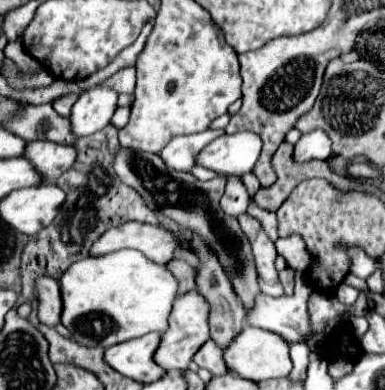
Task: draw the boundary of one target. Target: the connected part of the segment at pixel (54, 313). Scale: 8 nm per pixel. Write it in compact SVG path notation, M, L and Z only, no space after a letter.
M40 278L38 284L38 296L40 296L40 306L38 306L38 320L48 326L60 324L60 314L62 314L62 296L60 296L60 286L52 278Z

